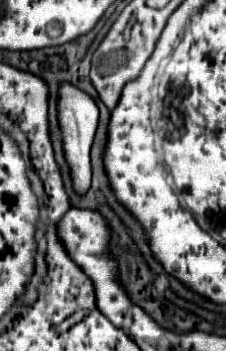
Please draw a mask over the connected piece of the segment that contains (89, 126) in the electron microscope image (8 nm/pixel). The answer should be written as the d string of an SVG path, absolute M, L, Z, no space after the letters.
M62 81L58 89L58 125L60 125L60 135L62 135L64 159L70 167L72 187L78 195L86 195L86 191L90 189L90 147L92 147L94 133L98 127L98 107L88 93L76 89L74 85L66 81Z

